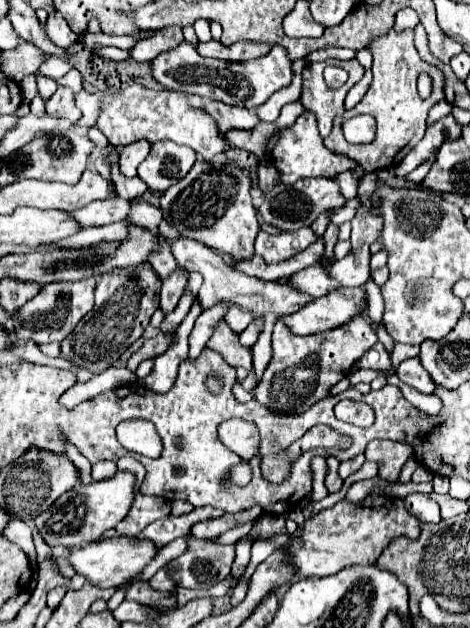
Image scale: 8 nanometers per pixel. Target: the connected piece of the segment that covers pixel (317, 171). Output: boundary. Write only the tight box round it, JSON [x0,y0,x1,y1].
[269,112,357,184]

